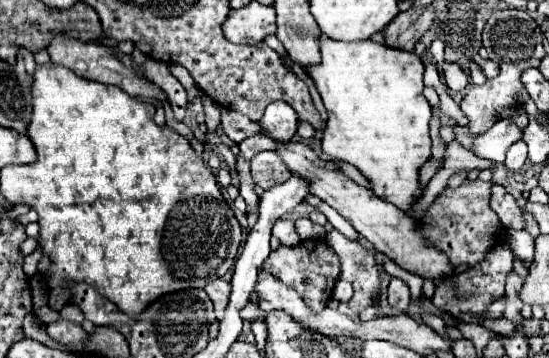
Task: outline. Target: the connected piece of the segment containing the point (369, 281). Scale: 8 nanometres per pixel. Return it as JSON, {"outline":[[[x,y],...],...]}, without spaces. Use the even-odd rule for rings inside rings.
{"outline":[[[332,229],[326,235],[326,243],[342,261],[340,279],[346,279],[354,285],[354,297],[350,299],[350,309],[360,313],[366,307],[372,307],[372,293],[380,289],[380,275],[374,255],[366,251],[358,241],[346,239],[342,233]]]}

